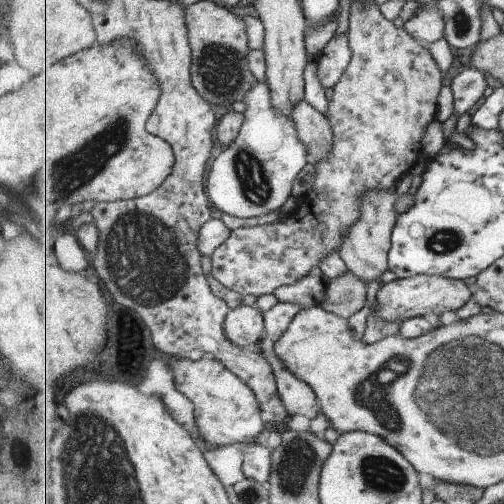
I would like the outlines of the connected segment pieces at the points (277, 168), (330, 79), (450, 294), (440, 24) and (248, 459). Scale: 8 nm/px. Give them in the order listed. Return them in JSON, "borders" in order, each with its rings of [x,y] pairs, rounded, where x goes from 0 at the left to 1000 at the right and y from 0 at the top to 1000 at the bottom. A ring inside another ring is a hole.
{"borders":[[[[506,163],[486,194],[488,238],[472,278],[421,321],[411,353],[419,403],[433,417],[472,433],[526,429],[556,417],[579,393],[591,347],[607,333],[611,302],[595,282],[583,240],[558,226],[538,198],[534,163]]],[[[690,67],[663,73],[639,107],[625,117],[631,131],[629,151],[641,175],[663,177],[687,149],[688,135],[694,133],[700,117]]],[[[829,546],[800,554],[776,548],[750,575],[748,607],[740,619],[754,635],[792,643],[810,633],[839,629],[853,619],[873,631],[883,619],[919,613],[935,587],[935,575],[917,556],[907,558],[873,546]]],[[[863,6],[837,8],[835,18],[800,48],[808,65],[839,87],[885,77],[885,42]]],[[[482,881],[482,937],[488,948],[506,952],[516,960],[532,964],[542,940],[544,913],[534,887],[518,885],[518,881]]]]}

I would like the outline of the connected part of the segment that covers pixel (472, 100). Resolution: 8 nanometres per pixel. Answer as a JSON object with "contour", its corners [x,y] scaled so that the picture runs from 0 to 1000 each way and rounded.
{"contour":[[[931,135],[909,147],[899,157],[895,175],[897,185],[901,187],[901,216],[907,232],[923,226],[925,222],[938,226],[938,222],[972,185],[970,167],[966,167],[966,155],[962,155],[952,141],[937,135]]]}

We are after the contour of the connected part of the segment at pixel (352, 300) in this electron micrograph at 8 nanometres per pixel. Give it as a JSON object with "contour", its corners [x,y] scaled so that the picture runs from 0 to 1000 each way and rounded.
{"contour":[[[687,538],[661,558],[649,558],[643,595],[635,605],[667,627],[696,631],[728,603],[728,565],[698,538]]]}

